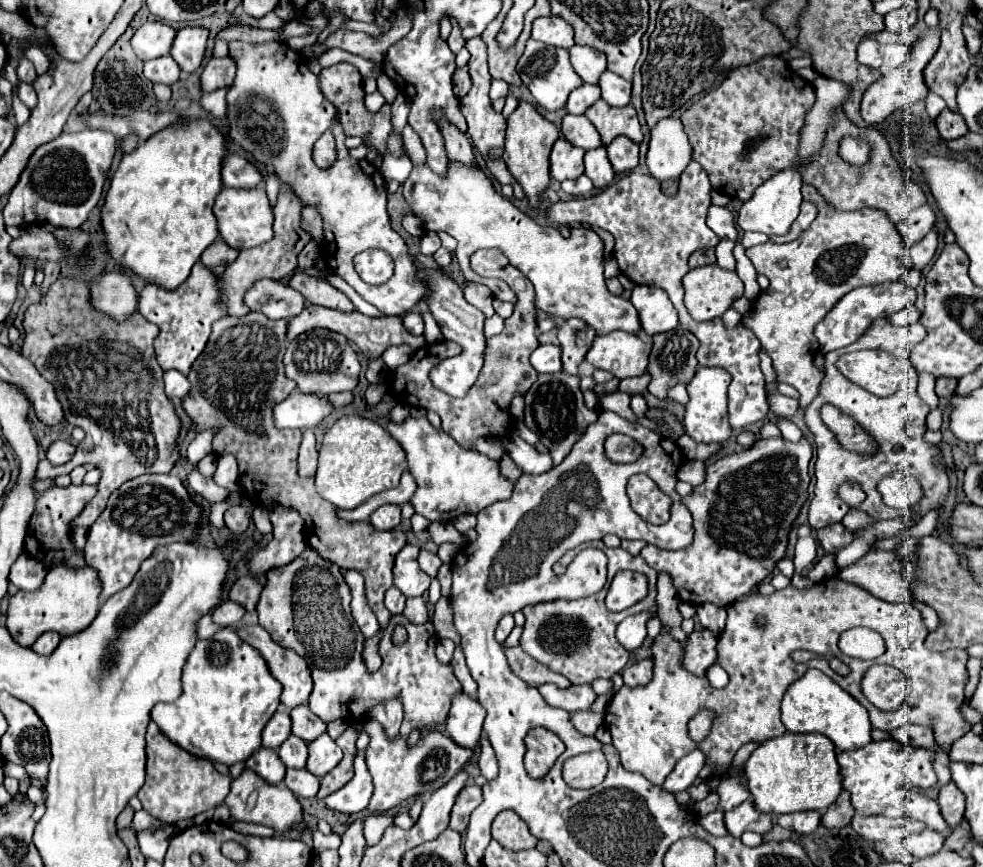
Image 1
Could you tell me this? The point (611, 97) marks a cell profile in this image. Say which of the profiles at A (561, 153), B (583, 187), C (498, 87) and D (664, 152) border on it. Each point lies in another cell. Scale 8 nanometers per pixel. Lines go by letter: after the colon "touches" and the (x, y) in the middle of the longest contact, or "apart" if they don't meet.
A: apart
B: apart
C: apart
D: apart

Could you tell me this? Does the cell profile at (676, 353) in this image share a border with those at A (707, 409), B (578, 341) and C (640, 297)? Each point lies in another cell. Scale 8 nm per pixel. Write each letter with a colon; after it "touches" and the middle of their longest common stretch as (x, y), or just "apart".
A: touches (693, 375)
B: apart
C: touches (665, 331)

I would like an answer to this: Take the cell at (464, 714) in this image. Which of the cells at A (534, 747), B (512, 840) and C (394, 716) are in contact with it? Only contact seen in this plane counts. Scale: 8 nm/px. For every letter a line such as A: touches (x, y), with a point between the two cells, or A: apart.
A: apart
B: apart
C: apart

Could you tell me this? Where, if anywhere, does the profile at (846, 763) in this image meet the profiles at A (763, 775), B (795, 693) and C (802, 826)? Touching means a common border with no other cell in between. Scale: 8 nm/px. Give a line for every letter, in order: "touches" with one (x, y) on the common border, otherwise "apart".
A: touches (841, 774)
B: touches (863, 745)
C: apart

